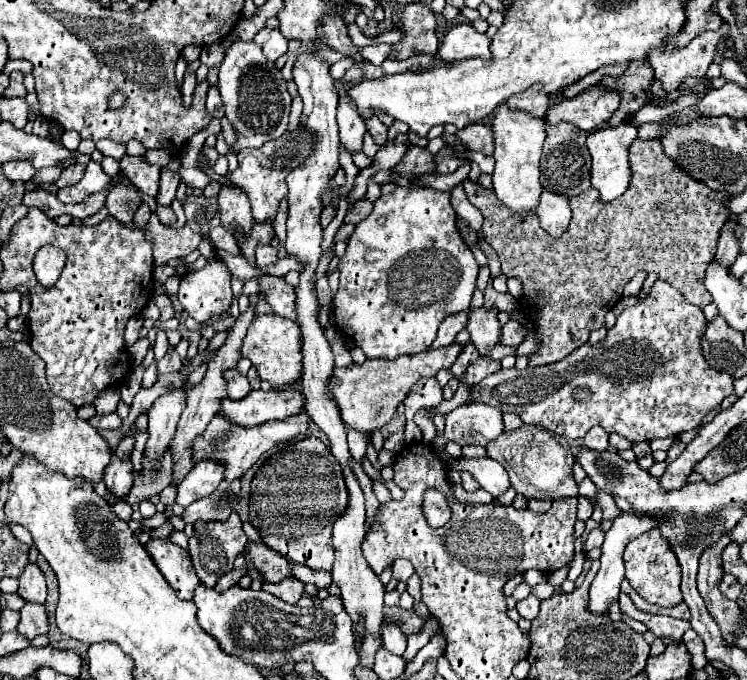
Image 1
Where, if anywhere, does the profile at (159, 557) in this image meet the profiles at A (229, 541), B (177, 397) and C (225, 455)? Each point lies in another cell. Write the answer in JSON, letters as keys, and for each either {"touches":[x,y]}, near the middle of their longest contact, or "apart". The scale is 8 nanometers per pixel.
{"A":{"touches":[193,566]},"B":"apart","C":"apart"}

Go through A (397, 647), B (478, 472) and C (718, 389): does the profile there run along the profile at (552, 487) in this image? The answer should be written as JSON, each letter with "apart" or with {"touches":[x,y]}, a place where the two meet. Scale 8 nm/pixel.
{"A":"apart","B":{"touches":[503,467]},"C":{"touches":[550,430]}}

